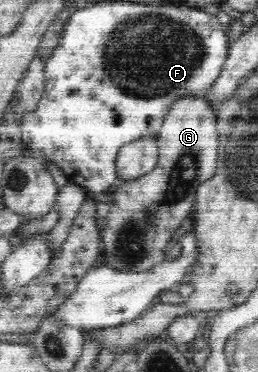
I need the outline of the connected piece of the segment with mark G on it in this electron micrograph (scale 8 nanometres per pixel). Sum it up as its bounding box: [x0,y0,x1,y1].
[101,95,218,271]

